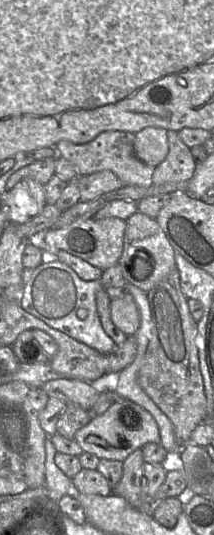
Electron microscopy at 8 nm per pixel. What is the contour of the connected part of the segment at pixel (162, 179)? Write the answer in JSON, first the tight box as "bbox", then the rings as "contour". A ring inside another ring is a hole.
{"bbox":[153,130,196,184],"contour":[[[168,130],[169,151],[166,158],[155,168],[153,184],[188,183],[196,170],[190,148],[180,139],[178,132]]]}

